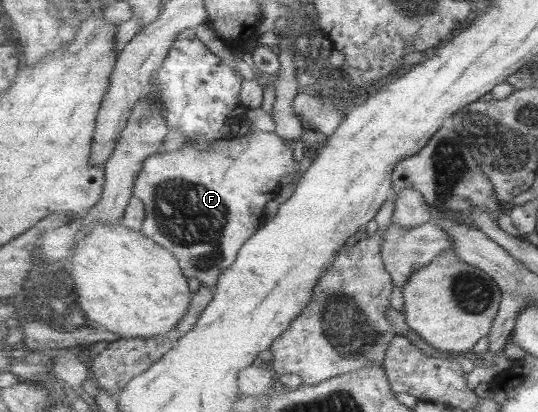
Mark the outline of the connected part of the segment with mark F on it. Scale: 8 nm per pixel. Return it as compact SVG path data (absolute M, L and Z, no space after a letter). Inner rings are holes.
M253 128L253 133L248 136L243 135L227 140L218 140L214 142L208 150L200 150L200 148L184 145L183 148L171 152L161 151L155 155L148 156L143 167L144 171L141 173L141 176L137 178L137 184L134 188L134 196L144 202L146 210L146 219L142 226L142 232L145 236L152 238L157 244L160 244L163 248L170 250L176 255L186 277L195 277L201 282L201 285L212 288L214 291L216 290L221 274L238 260L241 247L243 247L247 240L257 233L265 223L265 206L267 206L269 200L275 200L275 198L279 196L279 192L281 192L282 188L281 178L299 171L299 163L295 161L295 156L293 156L293 144L288 144L288 140L284 140L284 137L279 136L276 131L274 133L263 132L255 128Z

